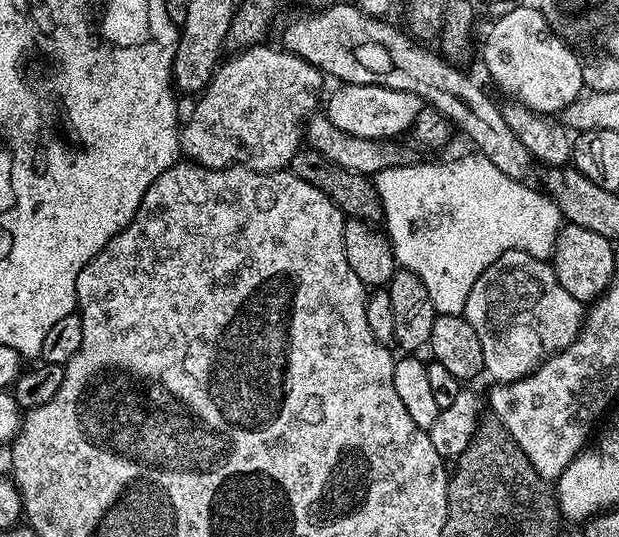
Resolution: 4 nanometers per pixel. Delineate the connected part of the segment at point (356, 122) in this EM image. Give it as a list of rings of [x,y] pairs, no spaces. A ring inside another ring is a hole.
[[[344,84],[337,88],[338,91],[329,99],[327,116],[335,129],[356,138],[392,140],[401,137],[399,135],[404,131],[406,134],[412,128],[423,106],[422,100],[415,93],[397,92],[375,85]]]

